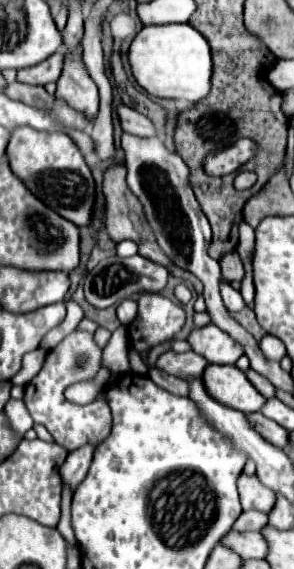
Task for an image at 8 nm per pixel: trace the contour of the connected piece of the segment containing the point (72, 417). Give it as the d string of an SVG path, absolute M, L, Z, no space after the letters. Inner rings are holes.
M74 329L52 351L48 351L40 373L26 385L24 403L26 403L34 423L44 425L50 431L50 435L54 437L54 441L58 445L66 445L68 451L78 449L80 445L86 445L88 441L100 443L110 433L112 415L110 415L108 401L104 399L104 389L100 389L96 399L92 403L88 403L88 405L79 406L68 403L64 399L64 389L68 385L78 383L78 381L94 379L98 369L100 369L100 365L102 365L102 349L96 345L94 333L84 331L84 329ZM80 355L88 357L88 365L84 365L84 367L76 365L76 357L80 357Z

